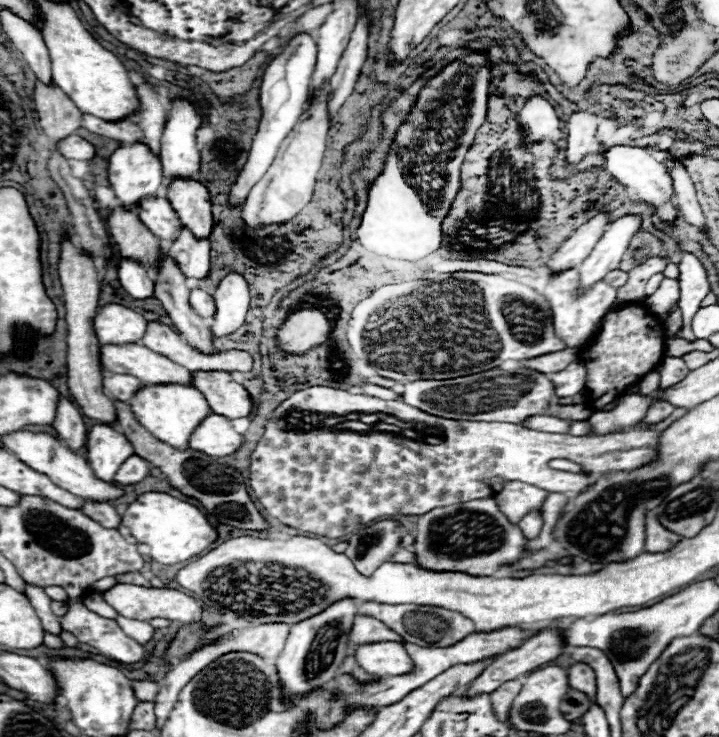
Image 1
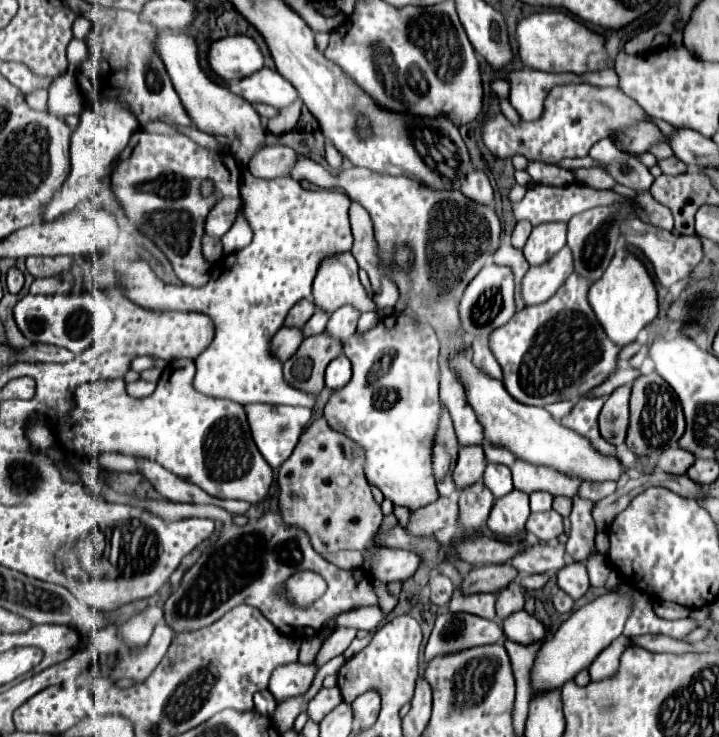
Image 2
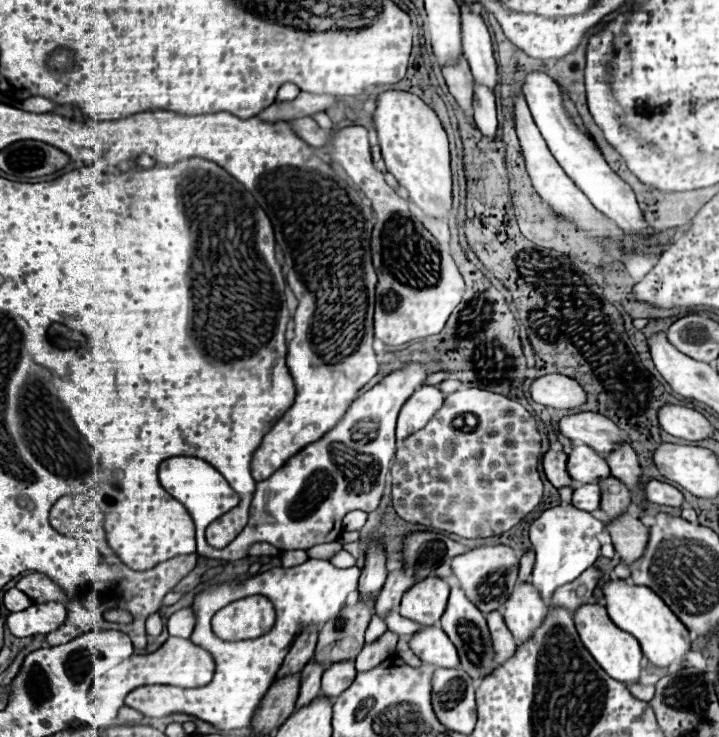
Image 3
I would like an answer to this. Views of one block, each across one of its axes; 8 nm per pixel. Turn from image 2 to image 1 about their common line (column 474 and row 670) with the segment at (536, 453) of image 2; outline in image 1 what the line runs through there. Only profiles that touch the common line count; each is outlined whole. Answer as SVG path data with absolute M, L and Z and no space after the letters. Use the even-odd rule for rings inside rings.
M378 642L360 646L356 652L358 664L376 676L400 676L408 674L414 668L406 648L398 642Z

